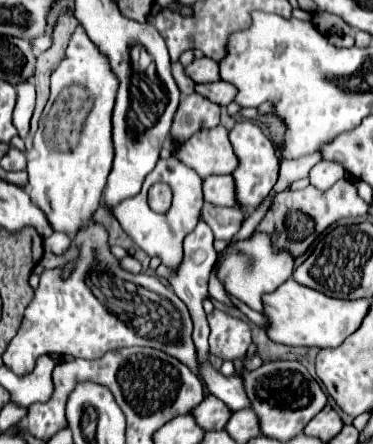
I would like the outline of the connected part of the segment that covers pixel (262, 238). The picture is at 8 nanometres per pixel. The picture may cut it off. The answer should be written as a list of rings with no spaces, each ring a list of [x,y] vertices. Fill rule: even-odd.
[[[253,232],[245,240],[227,242],[227,246],[217,256],[217,278],[223,284],[223,288],[247,304],[251,310],[263,314],[263,294],[273,292],[277,286],[281,286],[285,280],[291,278],[295,268],[295,256],[289,254],[285,248],[275,248],[273,240],[265,232]]]

